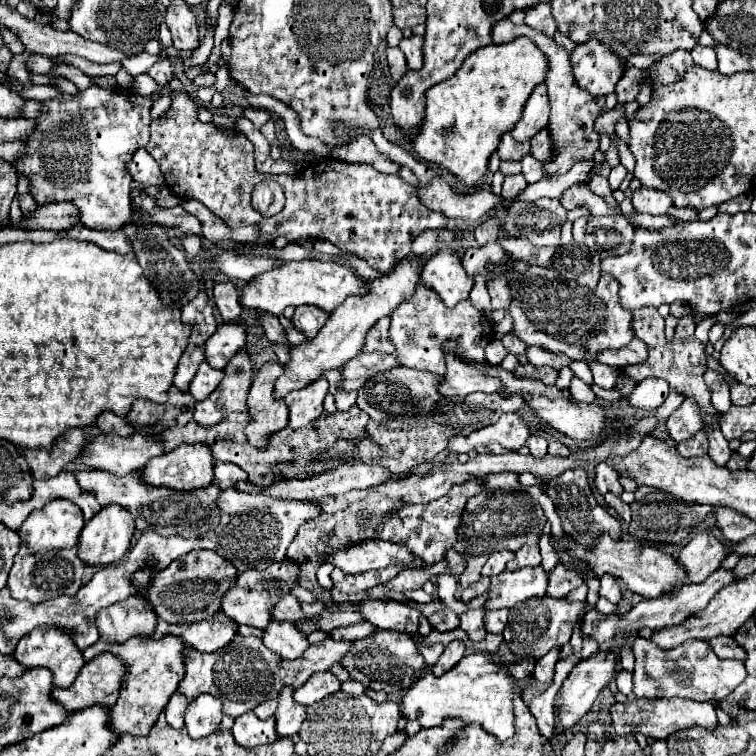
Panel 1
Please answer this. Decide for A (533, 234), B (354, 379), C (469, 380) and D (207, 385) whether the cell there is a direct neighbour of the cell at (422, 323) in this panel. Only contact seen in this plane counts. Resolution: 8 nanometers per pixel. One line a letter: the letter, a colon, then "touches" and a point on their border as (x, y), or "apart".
A: apart
B: touches (398, 358)
C: touches (471, 361)
D: apart

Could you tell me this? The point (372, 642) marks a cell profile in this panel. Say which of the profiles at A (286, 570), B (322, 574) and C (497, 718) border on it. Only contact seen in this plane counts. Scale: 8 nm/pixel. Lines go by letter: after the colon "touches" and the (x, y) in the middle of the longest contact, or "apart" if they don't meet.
A: apart
B: apart
C: touches (415, 679)

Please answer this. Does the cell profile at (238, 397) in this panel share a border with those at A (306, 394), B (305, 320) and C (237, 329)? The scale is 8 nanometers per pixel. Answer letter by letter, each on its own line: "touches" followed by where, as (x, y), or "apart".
A: apart
B: apart
C: touches (232, 356)

